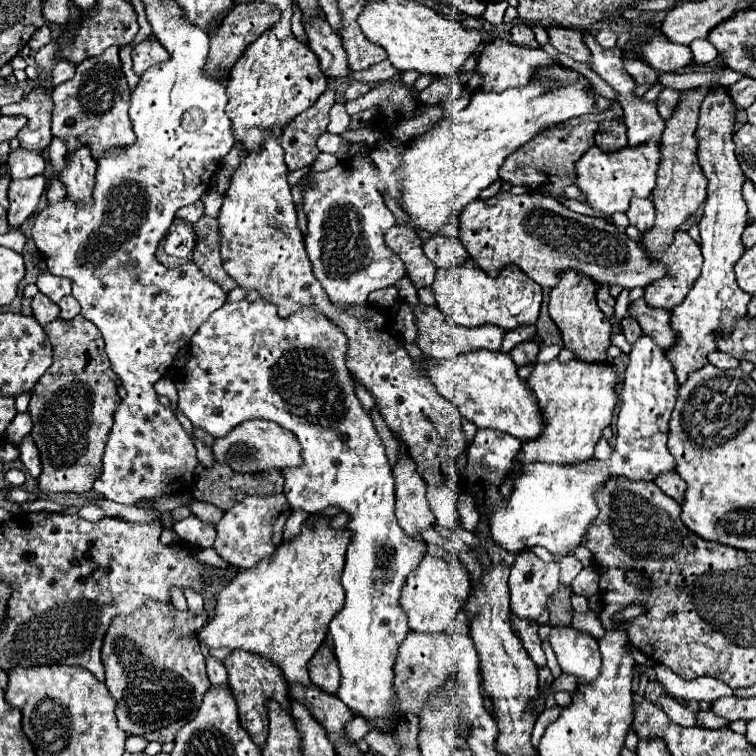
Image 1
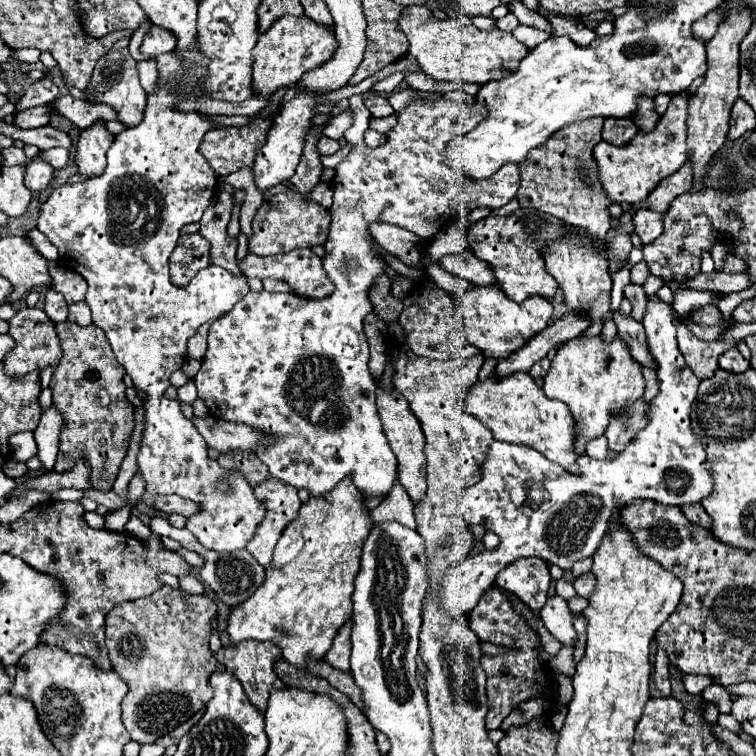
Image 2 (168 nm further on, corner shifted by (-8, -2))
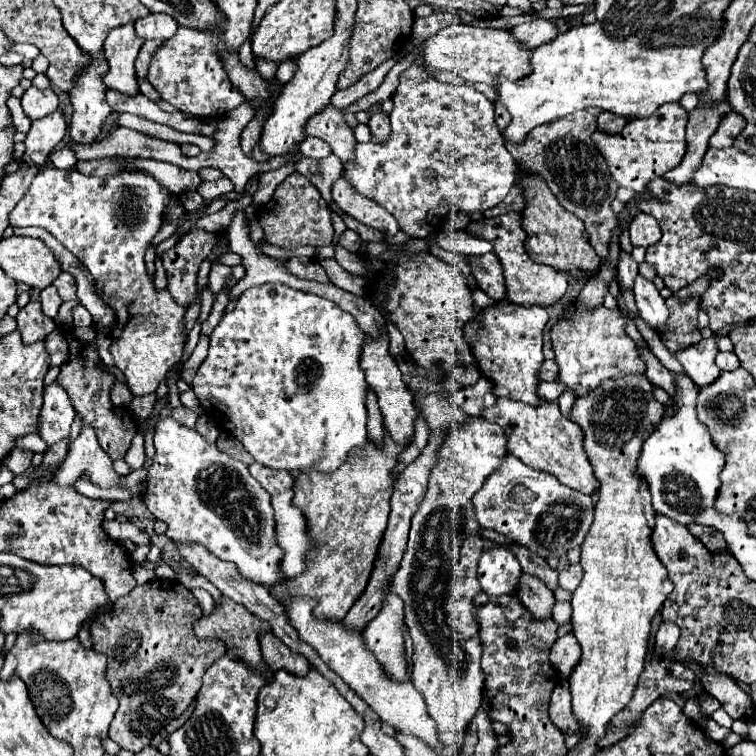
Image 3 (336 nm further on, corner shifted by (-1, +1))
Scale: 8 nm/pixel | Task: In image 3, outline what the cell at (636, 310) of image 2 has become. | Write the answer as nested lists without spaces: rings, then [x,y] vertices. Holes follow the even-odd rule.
[[[621,253],[619,265],[617,265],[617,283],[625,285],[625,289],[633,287],[633,277],[637,277],[637,263],[629,253]]]

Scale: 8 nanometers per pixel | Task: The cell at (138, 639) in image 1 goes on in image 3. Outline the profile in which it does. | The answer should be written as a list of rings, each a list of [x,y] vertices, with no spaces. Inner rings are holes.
[[[155,579],[155,581],[145,583],[145,585],[137,585],[129,595],[125,595],[119,603],[115,603],[113,613],[107,613],[107,615],[99,617],[99,619],[91,625],[93,649],[95,649],[97,653],[107,655],[107,679],[109,679],[109,683],[111,683],[111,691],[113,691],[113,695],[115,695],[117,701],[119,701],[119,709],[117,709],[115,719],[113,719],[113,723],[111,723],[109,737],[111,737],[115,743],[119,743],[121,749],[129,749],[129,751],[133,751],[133,753],[139,753],[143,747],[149,745],[149,741],[151,741],[159,731],[163,731],[163,729],[165,729],[175,717],[179,717],[179,715],[189,707],[189,703],[197,697],[197,693],[199,693],[199,689],[201,689],[201,679],[203,679],[203,673],[205,673],[207,667],[209,667],[209,661],[215,661],[215,657],[217,657],[219,653],[223,653],[223,651],[219,649],[221,643],[215,643],[215,641],[199,641],[199,639],[195,637],[195,633],[193,633],[193,625],[197,623],[199,617],[201,617],[199,603],[197,603],[197,599],[193,597],[193,593],[191,593],[189,589],[185,589],[179,581]]]

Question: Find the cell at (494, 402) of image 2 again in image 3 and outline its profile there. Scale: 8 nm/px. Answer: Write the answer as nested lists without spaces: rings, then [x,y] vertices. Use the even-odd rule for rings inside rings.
[[[499,397],[497,403],[485,411],[481,411],[481,415],[487,421],[497,423],[505,431],[507,451],[511,455],[519,457],[521,461],[525,461],[525,465],[529,465],[533,469],[549,471],[563,485],[589,493],[589,495],[593,495],[599,489],[599,481],[595,479],[591,463],[583,449],[581,427],[577,423],[573,423],[571,419],[563,417],[559,411],[559,405],[555,401],[541,399],[539,405],[527,405],[523,401]]]

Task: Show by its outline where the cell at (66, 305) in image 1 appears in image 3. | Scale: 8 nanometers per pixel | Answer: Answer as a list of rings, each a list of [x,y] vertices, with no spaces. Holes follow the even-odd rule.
[[[77,305],[73,309],[73,325],[75,327],[91,327],[93,325],[91,323],[91,315],[89,315],[89,311],[83,305]]]

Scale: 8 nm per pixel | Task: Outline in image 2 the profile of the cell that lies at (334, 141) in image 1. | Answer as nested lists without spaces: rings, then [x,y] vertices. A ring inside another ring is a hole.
[[[320,136],[320,138],[318,138],[318,144],[316,144],[316,148],[318,148],[320,156],[328,156],[328,154],[334,154],[334,152],[340,148],[340,144],[338,144],[336,140],[332,140],[332,138]]]

